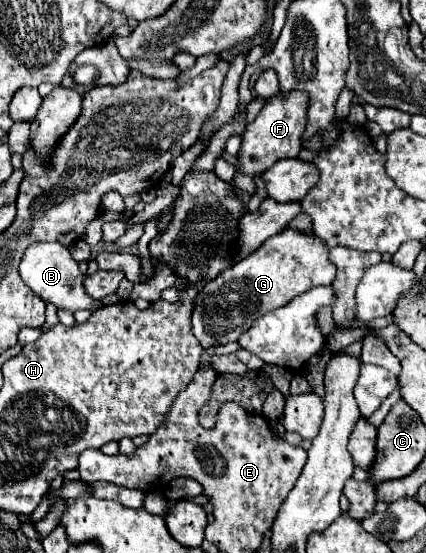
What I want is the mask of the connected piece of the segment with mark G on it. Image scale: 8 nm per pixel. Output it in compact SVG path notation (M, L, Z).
M287 226L201 288L197 294L197 308L193 310L193 334L203 348L233 342L249 330L259 316L285 306L295 296L315 286L331 284L335 274L337 268L333 268L329 260L329 246L321 238Z

